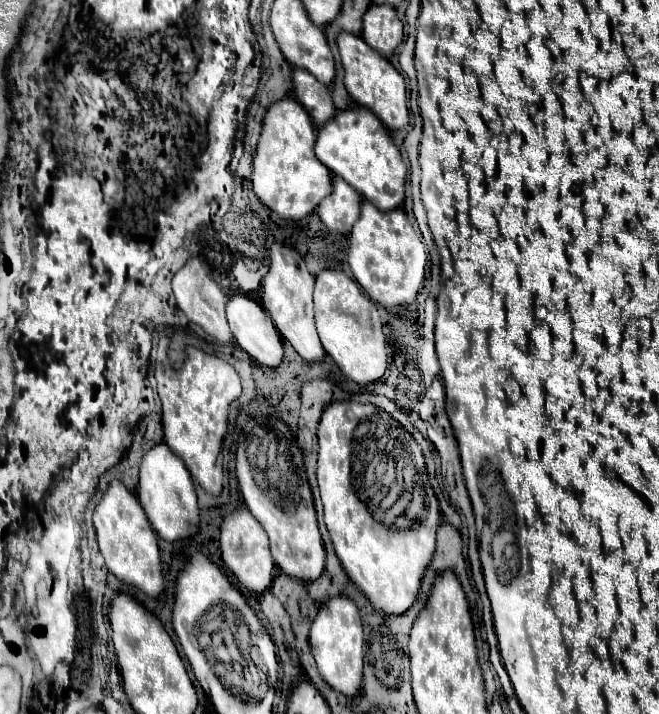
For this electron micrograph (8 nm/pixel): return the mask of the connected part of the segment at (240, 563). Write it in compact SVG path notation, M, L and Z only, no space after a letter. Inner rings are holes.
M238 507L234 513L224 517L222 533L220 533L220 551L226 567L238 577L238 581L246 589L250 589L252 593L262 593L264 589L270 587L276 575L276 563L272 561L272 555L270 555L268 535L246 507Z

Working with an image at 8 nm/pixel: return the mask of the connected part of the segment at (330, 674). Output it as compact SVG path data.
M336 595L322 603L310 629L310 649L316 659L322 679L336 691L354 697L362 687L362 663L364 663L364 625L360 611L346 595Z

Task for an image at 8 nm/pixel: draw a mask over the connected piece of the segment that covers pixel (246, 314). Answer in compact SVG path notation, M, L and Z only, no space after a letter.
M236 293L228 299L226 315L228 315L228 323L232 329L234 341L240 349L244 349L262 367L278 367L280 365L280 361L282 361L282 337L280 337L278 329L274 327L270 315L264 311L264 307L260 303L256 303L254 299L250 299L246 295Z

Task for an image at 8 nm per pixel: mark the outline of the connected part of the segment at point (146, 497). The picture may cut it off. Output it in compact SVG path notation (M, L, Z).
M158 443L158 447L152 447L142 457L140 483L136 493L152 529L164 541L178 541L198 531L198 503L196 503L196 491L194 491L190 471L186 471L182 459L178 459L170 451L170 447L166 447L166 443Z

